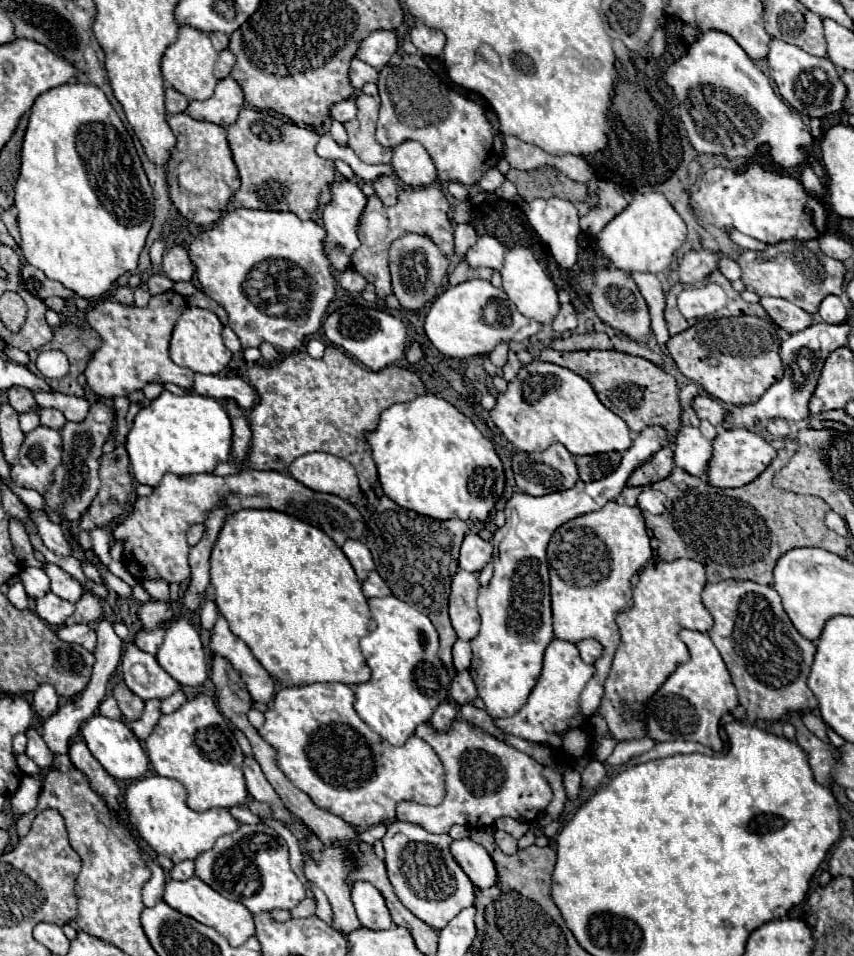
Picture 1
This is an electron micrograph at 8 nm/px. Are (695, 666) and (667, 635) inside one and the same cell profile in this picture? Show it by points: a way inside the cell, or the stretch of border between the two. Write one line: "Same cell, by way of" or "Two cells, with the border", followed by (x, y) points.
Two cells, with the border (648, 730), (648, 717), (645, 714), (646, 703), (663, 686), (667, 678), (683, 662), (689, 660), (689, 649), (685, 644)

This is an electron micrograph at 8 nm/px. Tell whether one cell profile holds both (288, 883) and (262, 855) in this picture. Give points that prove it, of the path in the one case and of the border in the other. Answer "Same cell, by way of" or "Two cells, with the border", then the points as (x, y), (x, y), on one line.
Same cell, by way of (275, 870)

